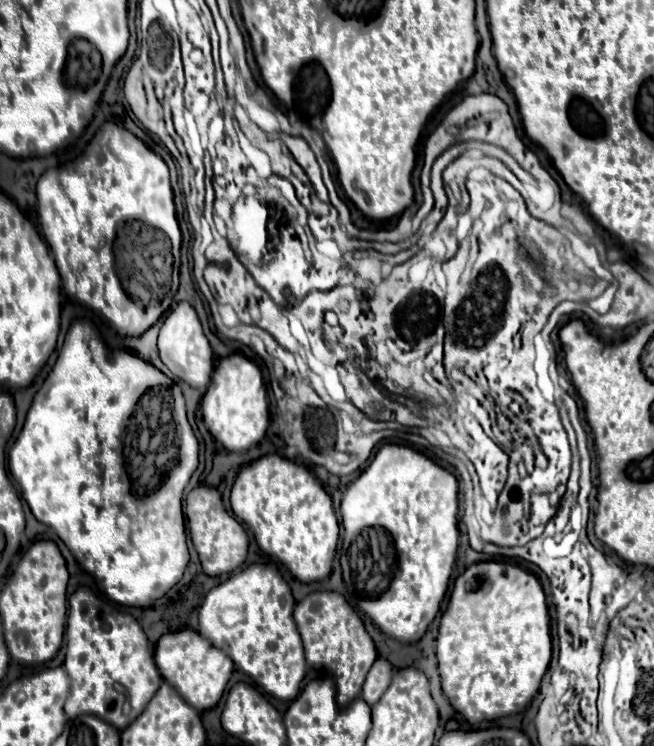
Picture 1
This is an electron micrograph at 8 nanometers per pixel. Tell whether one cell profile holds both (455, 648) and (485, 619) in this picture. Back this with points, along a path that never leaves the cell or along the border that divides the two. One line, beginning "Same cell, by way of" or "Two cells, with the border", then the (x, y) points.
Same cell, by way of (459, 633)

